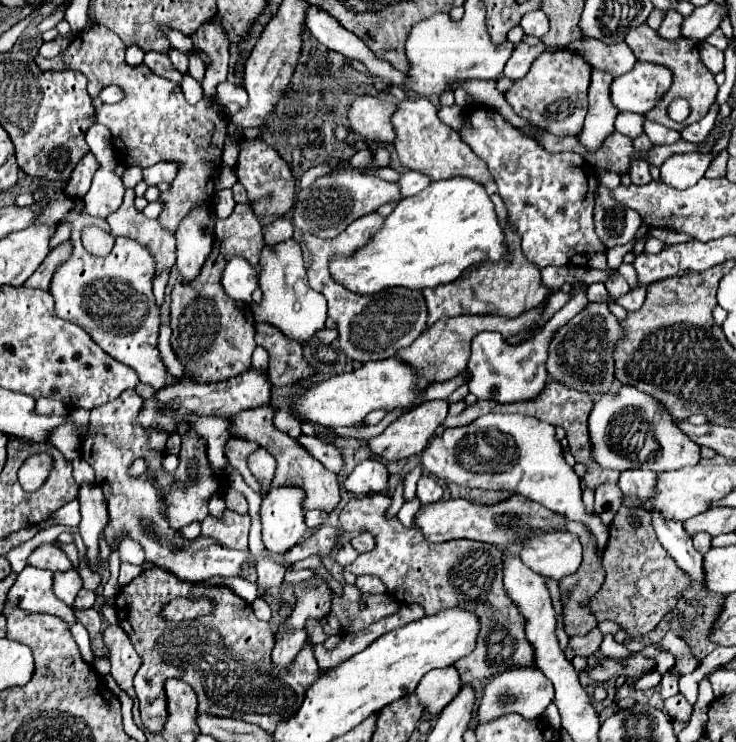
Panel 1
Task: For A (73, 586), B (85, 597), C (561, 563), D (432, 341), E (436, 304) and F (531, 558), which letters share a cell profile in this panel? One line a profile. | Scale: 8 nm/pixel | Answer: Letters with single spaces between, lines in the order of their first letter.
A
B
C F
D
E

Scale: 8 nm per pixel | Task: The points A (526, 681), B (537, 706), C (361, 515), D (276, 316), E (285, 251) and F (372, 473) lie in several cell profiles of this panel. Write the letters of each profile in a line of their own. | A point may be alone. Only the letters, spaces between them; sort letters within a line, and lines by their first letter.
A B
C
D E
F

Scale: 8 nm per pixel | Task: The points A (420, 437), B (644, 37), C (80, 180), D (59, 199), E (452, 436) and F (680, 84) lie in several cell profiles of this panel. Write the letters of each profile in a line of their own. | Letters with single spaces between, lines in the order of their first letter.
A
B F
C
D
E

